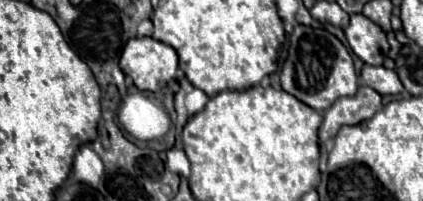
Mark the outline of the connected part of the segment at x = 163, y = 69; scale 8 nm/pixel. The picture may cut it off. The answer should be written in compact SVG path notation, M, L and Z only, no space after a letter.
M133 38L121 54L121 70L141 92L159 92L177 72L177 52L155 38Z

